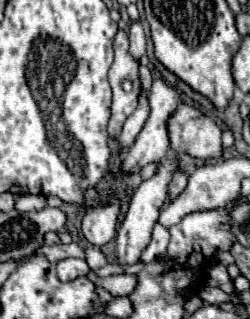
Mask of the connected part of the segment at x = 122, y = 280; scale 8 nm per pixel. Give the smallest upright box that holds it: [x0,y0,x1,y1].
[86,271,136,297]

